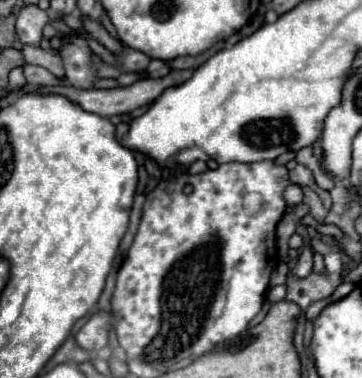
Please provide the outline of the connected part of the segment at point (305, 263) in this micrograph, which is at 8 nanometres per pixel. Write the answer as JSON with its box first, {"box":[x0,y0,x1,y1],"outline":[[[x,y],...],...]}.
{"box":[292,250,312,280],"outline":[[[304,250],[304,252],[300,254],[296,266],[292,268],[292,276],[298,278],[298,280],[302,280],[302,278],[306,278],[310,272],[312,272],[312,252],[310,252],[310,250]]]}

